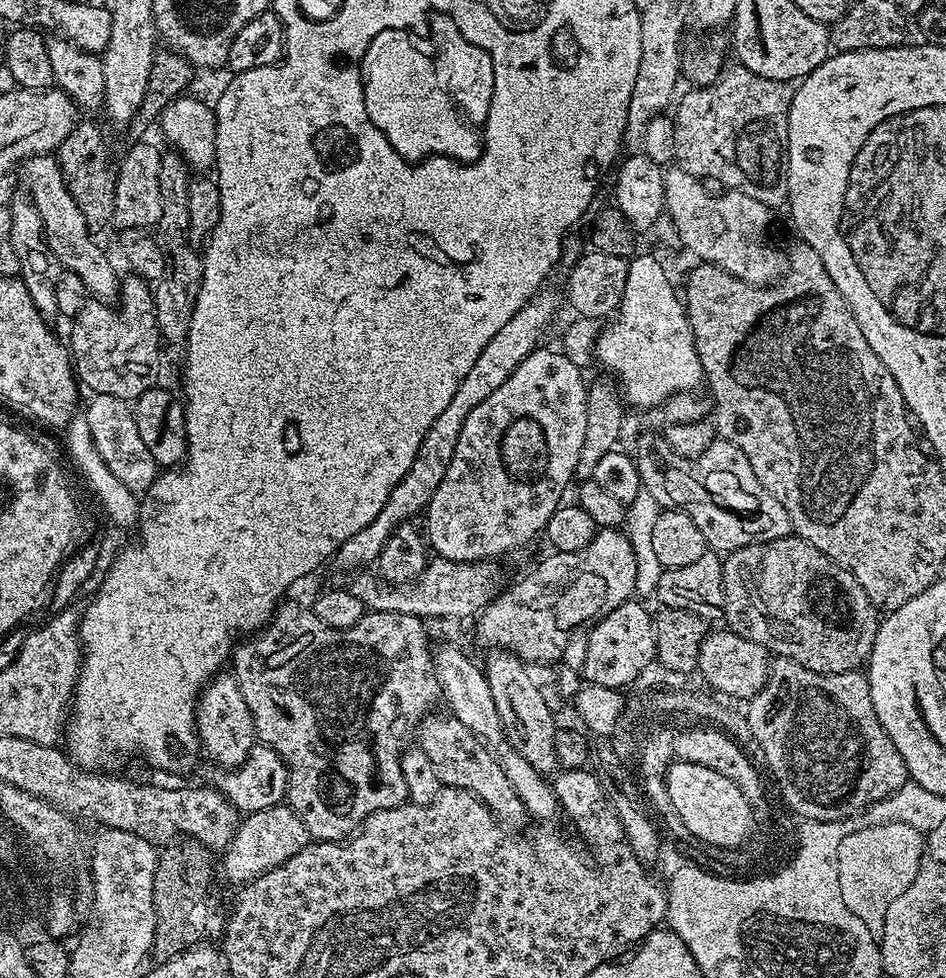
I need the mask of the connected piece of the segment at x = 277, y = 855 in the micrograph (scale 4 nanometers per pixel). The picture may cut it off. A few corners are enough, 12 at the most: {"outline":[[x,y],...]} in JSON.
{"outline":[[287,803],[247,813],[223,849],[243,886],[310,843]]}

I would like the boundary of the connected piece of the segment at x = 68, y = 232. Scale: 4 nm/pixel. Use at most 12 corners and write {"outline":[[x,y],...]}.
{"outline":[[55,155],[30,156],[19,172],[61,269],[89,297],[107,301],[121,277]]}

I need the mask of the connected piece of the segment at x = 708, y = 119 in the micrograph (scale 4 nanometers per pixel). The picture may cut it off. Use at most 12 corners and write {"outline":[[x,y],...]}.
{"outline":[[739,66],[679,97],[675,163],[788,198],[793,85]]}

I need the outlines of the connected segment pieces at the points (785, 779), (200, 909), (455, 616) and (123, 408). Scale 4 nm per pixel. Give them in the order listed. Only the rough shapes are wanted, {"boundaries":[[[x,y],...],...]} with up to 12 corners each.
{"boundaries":[[[775,657],[746,704],[784,800],[845,820],[910,777],[863,671]],[[177,838],[154,870],[164,954],[219,941],[213,853]],[[436,556],[411,582],[364,570],[365,609],[476,618],[504,586],[496,558]],[[95,394],[82,414],[110,474],[137,494],[158,475],[132,404]]]}

